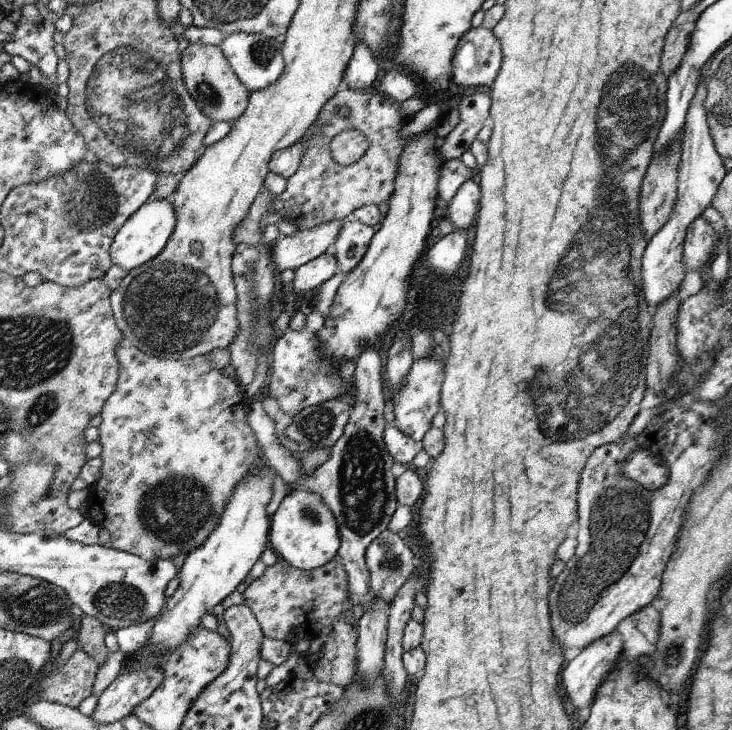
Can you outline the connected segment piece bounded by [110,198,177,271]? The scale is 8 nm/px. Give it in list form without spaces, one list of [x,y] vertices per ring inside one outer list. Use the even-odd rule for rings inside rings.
[[[150,198],[146,202],[146,208],[142,208],[142,212],[138,212],[138,216],[134,216],[134,220],[130,220],[126,228],[122,228],[122,232],[118,231],[118,240],[114,239],[113,242],[114,252],[110,252],[110,256],[114,256],[114,264],[130,271],[156,258],[170,240],[176,224],[176,212],[170,198]]]

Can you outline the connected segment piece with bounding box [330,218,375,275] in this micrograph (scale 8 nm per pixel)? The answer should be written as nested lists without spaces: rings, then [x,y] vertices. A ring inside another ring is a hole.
[[[354,218],[344,221],[336,242],[330,247],[340,272],[344,272],[346,275],[350,274],[360,264],[374,234],[371,226]]]

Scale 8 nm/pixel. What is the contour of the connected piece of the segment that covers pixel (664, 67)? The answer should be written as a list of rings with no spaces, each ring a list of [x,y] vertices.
[[[686,25],[672,26],[665,36],[660,68],[666,78],[680,66],[680,62],[686,54],[689,44],[689,29]]]

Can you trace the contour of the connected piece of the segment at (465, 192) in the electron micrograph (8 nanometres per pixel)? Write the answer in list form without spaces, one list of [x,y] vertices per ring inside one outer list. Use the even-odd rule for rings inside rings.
[[[466,180],[460,185],[454,198],[447,204],[447,218],[454,228],[467,230],[471,224],[474,224],[480,208],[480,195],[480,185],[474,180]]]

